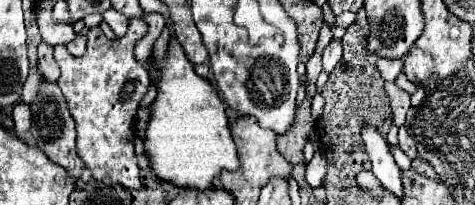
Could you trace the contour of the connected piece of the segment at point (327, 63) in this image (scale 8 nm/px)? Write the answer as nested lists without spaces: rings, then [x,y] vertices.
[[[331,40],[331,44],[323,52],[323,60],[321,60],[323,70],[329,74],[337,66],[339,60],[341,60],[341,40]]]

